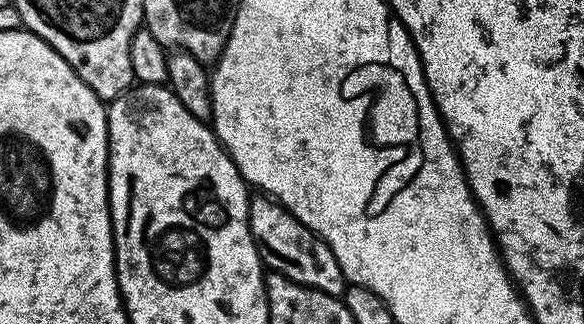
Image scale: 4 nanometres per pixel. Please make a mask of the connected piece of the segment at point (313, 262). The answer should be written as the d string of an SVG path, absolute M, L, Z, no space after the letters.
M265 193L255 194L248 209L248 225L255 243L258 244L258 255L273 274L283 275L300 285L329 295L341 296L345 292L348 280L332 249L320 236L313 235L277 199L272 199Z

